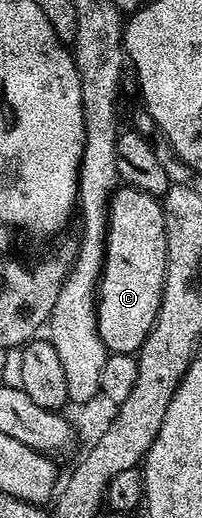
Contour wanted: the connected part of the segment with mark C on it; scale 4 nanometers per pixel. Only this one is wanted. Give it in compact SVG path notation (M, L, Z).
M122 186L111 195L106 261L96 289L98 333L107 353L137 353L158 317L166 277L166 231L159 197Z

